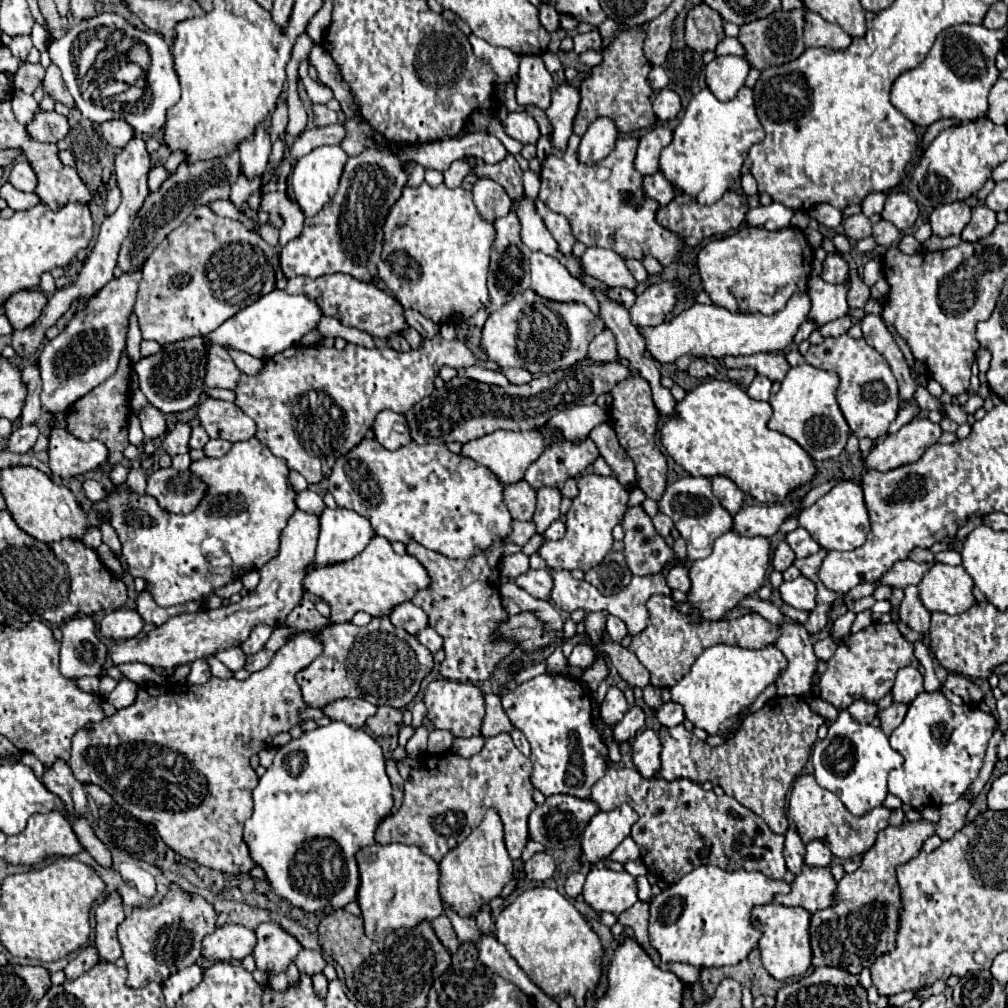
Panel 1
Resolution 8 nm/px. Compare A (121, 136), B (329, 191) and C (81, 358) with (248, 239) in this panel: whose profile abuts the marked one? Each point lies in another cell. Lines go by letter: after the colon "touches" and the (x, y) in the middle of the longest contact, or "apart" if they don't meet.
A: apart
B: apart
C: touches (136, 291)

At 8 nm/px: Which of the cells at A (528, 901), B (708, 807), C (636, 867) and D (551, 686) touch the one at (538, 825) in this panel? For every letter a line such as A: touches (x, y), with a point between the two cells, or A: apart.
A: apart
B: touches (595, 803)
C: apart
D: touches (568, 796)

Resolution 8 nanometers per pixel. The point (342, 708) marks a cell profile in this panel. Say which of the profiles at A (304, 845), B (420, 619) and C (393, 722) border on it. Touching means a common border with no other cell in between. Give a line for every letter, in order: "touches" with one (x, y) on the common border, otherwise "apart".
A: touches (348, 724)
B: apart
C: touches (369, 717)

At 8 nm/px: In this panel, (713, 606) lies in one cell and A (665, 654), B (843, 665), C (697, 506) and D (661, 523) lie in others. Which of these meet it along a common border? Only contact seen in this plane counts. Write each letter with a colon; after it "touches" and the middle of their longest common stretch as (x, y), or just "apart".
A: touches (705, 618)
B: apart
C: touches (711, 547)
D: apart

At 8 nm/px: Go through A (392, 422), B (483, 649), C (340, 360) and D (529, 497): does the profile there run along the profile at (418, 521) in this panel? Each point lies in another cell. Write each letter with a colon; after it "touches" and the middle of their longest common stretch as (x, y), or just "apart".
A: touches (390, 449)
B: touches (447, 555)
C: touches (343, 455)
D: touches (505, 503)

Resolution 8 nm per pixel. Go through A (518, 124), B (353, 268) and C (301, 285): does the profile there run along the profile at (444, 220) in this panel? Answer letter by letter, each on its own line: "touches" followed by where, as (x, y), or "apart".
A: apart
B: touches (382, 228)
C: touches (399, 302)

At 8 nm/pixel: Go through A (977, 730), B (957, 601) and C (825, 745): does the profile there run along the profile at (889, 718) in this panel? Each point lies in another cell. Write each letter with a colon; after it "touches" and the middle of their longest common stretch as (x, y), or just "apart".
A: touches (901, 721)
B: apart
C: touches (883, 731)

